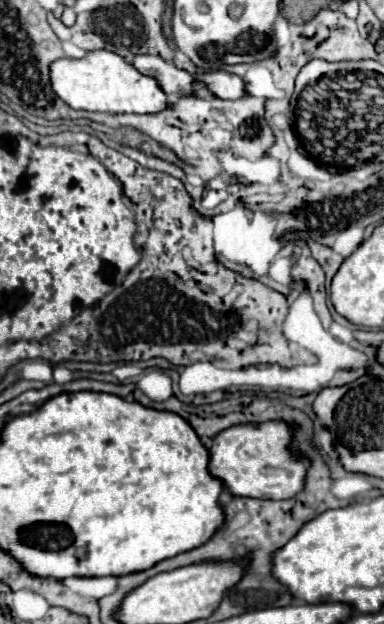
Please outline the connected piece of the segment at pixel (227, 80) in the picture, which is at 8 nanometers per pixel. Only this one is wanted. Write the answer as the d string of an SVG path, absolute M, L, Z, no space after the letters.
M208 72L208 74L196 74L196 80L206 84L206 90L218 98L240 98L244 96L244 80L240 76L228 74L228 72Z

